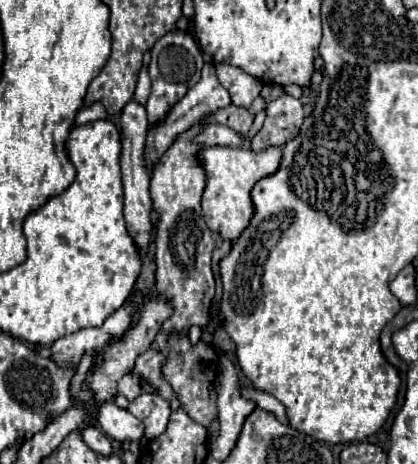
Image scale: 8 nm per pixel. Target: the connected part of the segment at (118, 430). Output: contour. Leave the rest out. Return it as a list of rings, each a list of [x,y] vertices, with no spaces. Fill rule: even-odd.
[[[110,401],[102,403],[100,413],[98,413],[98,423],[108,437],[112,437],[120,443],[134,441],[134,443],[140,443],[140,447],[144,447],[148,443],[142,421],[136,419],[126,409],[118,409],[116,403],[110,403]]]

